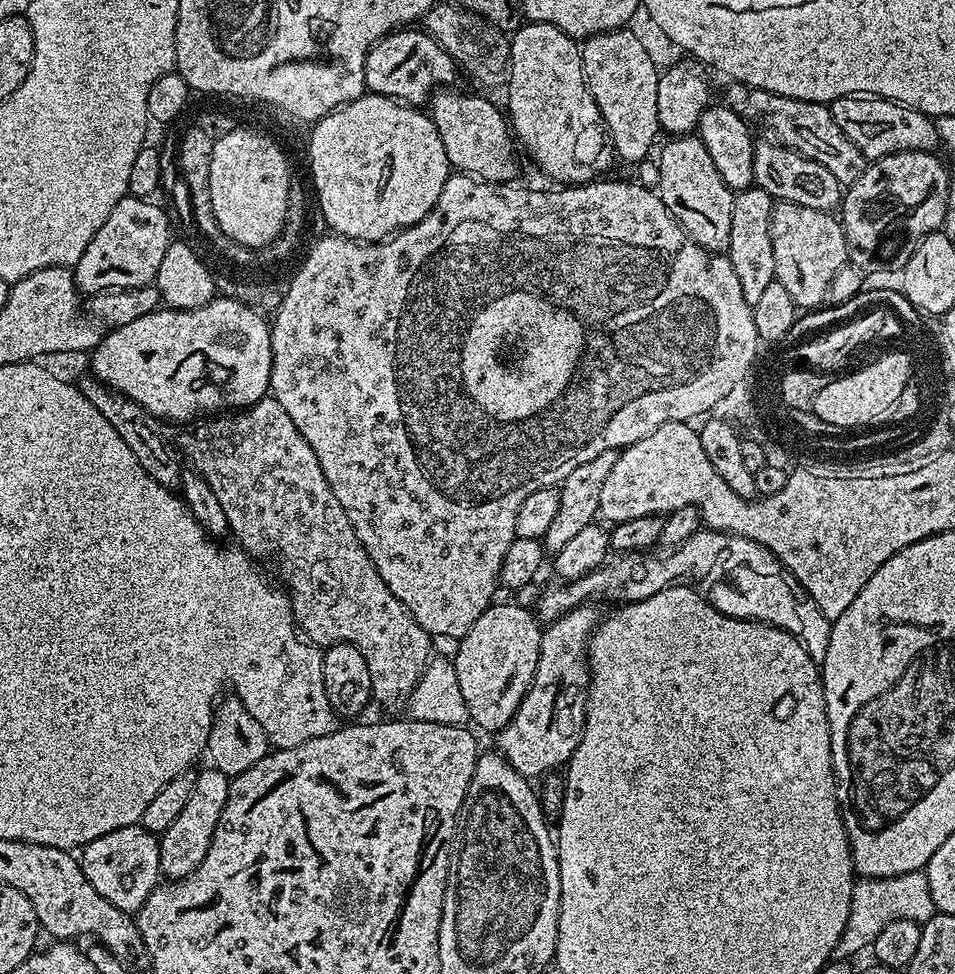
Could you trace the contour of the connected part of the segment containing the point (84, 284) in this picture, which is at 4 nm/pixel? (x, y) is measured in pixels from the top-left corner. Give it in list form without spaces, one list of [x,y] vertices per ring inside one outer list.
[[[126,195],[110,210],[110,218],[102,222],[102,230],[90,238],[90,246],[86,246],[86,254],[78,258],[74,266],[74,275],[76,278],[76,287],[84,294],[95,294],[97,292],[106,292],[113,288],[137,288],[146,286],[155,281],[158,274],[158,266],[166,254],[169,244],[173,243],[172,228],[168,225],[168,216],[156,204],[151,204],[151,199]]]

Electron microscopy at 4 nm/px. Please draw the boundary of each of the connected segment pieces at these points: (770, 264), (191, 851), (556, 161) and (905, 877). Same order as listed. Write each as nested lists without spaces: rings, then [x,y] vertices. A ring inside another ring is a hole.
[[[742,188],[733,195],[730,210],[730,242],[726,255],[738,282],[742,284],[742,295],[748,304],[758,302],[758,297],[766,291],[766,286],[776,279],[774,270],[774,250],[770,246],[770,214],[774,198],[767,188]]]
[[[204,766],[196,772],[194,790],[182,814],[170,822],[170,826],[160,836],[160,871],[169,881],[175,882],[183,879],[194,871],[206,858],[206,850],[210,850],[210,842],[214,830],[218,826],[218,818],[222,806],[226,806],[228,785],[230,777],[222,774],[217,768]]]
[[[521,23],[511,33],[510,64],[508,66],[508,108],[506,116],[510,121],[515,139],[524,143],[524,148],[536,159],[536,164],[548,176],[560,180],[561,185],[575,186],[595,181],[614,161],[612,139],[604,125],[602,114],[588,89],[588,83],[582,70],[580,57],[581,45],[549,24]]]
[[[923,871],[891,876],[890,878],[857,879],[850,898],[850,918],[846,930],[838,942],[835,955],[852,958],[855,952],[871,949],[875,938],[895,919],[910,919],[923,922],[937,915],[934,898],[930,898],[930,882]]]

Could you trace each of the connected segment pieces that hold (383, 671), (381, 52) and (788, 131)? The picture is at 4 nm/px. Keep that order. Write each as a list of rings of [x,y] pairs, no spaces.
[[[265,398],[258,401],[257,404],[251,404],[249,408],[236,410],[231,414],[216,414],[211,418],[201,419],[196,426],[197,428],[189,436],[181,438],[179,447],[181,449],[184,447],[188,451],[188,460],[192,463],[189,465],[195,472],[202,474],[202,478],[206,478],[206,482],[210,482],[210,490],[214,490],[218,502],[222,502],[222,510],[226,510],[231,535],[233,537],[236,535],[235,543],[257,561],[273,560],[280,567],[280,576],[284,579],[282,584],[288,593],[288,599],[292,602],[292,619],[296,621],[297,629],[316,646],[329,644],[358,646],[362,650],[362,658],[366,658],[366,666],[370,666],[372,700],[375,703],[380,703],[384,708],[402,707],[403,709],[412,691],[415,690],[420,676],[428,667],[430,657],[434,652],[432,651],[433,637],[429,636],[426,630],[422,630],[422,626],[418,626],[418,622],[412,617],[410,610],[406,610],[406,606],[402,606],[402,602],[398,602],[398,598],[394,598],[394,594],[390,594],[390,586],[386,586],[386,582],[382,582],[374,562],[370,562],[362,542],[358,542],[358,534],[354,534],[354,526],[350,526],[350,518],[346,518],[338,498],[334,498],[334,490],[330,490],[330,482],[326,482],[326,474],[322,474],[322,466],[318,466],[318,454],[314,454],[314,450],[310,450],[310,442],[306,442],[306,438],[302,438],[302,434],[298,434],[298,426],[294,426],[290,414],[286,414],[286,410],[282,410],[282,406],[276,400]]]
[[[416,26],[384,36],[369,48],[364,67],[364,87],[378,96],[391,96],[413,106],[424,106],[431,101],[437,90],[443,89],[458,76],[455,60],[430,33]]]
[[[729,83],[728,107],[747,120],[749,125],[761,124],[768,131],[767,139],[773,144],[780,144],[783,148],[794,150],[830,170],[834,178],[838,178],[841,186],[847,186],[857,180],[864,172],[866,161],[862,150],[842,134],[838,122],[834,122],[832,109],[827,104],[806,102],[779,96],[761,88],[748,88],[744,84]]]

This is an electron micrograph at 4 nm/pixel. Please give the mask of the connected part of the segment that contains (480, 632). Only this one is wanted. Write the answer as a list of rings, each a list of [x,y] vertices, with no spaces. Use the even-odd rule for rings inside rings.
[[[489,604],[478,622],[455,645],[454,665],[468,719],[477,729],[485,728],[489,734],[499,732],[514,718],[534,678],[542,624],[537,613],[528,608],[520,604]]]

